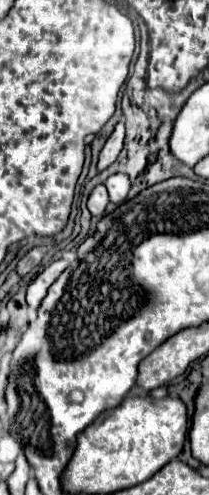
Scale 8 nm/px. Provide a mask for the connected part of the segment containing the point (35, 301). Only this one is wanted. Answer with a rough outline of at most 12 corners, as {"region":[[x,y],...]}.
{"region":[[66,260],[44,268],[28,286],[28,306],[38,308],[54,280],[66,270]]}

